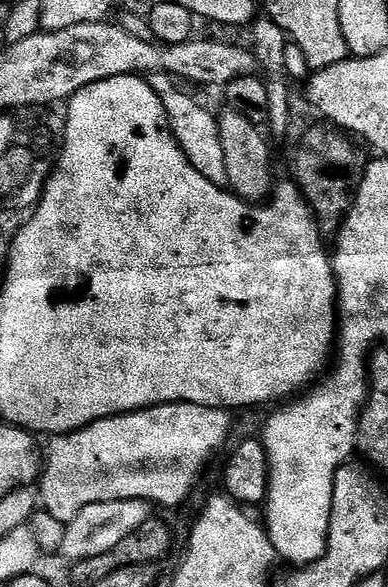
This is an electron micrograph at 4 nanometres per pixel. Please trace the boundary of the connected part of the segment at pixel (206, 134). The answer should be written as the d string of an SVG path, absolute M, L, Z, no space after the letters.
M164 72L152 73L148 77L148 82L155 90L155 94L159 94L159 102L163 102L163 106L167 110L169 129L173 131L173 137L179 142L183 154L187 154L191 166L195 166L195 170L199 170L199 174L203 174L203 178L207 178L207 182L220 188L226 187L227 166L223 159L223 142L219 142L217 116L209 113L195 97L180 92L176 88L178 85L175 83L174 77L166 76Z

